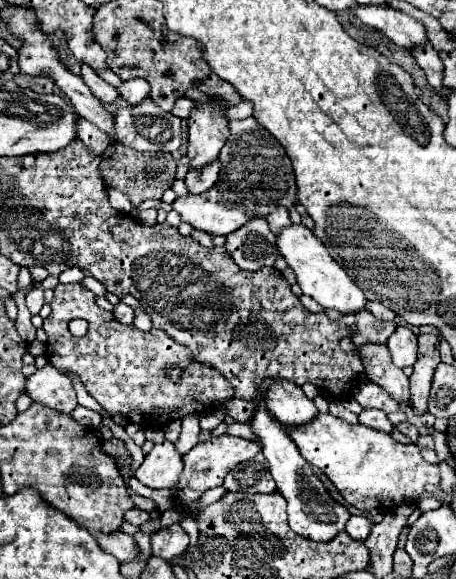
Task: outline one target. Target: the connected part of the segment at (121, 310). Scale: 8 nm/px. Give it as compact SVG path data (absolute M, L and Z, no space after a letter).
M120 303L120 305L114 307L114 319L120 321L120 323L130 323L132 325L134 323L134 309L130 305Z

